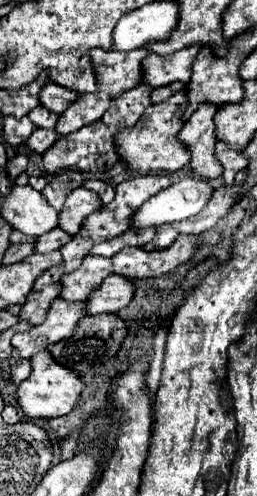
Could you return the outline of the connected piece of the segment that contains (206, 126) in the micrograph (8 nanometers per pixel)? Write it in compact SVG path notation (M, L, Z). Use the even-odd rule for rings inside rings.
M200 103L200 107L192 113L192 117L184 123L180 131L180 139L188 143L192 151L192 169L196 175L204 179L216 179L222 175L224 167L214 155L216 145L216 125L214 115L218 113L218 105Z

